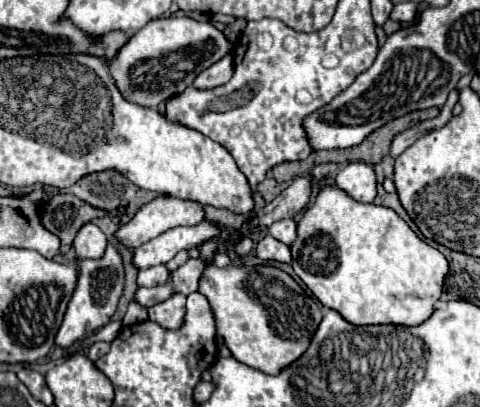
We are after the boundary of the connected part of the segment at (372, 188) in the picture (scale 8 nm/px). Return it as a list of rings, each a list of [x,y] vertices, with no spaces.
[[[348,163],[336,177],[336,187],[360,203],[372,203],[376,197],[376,175],[368,163]]]

